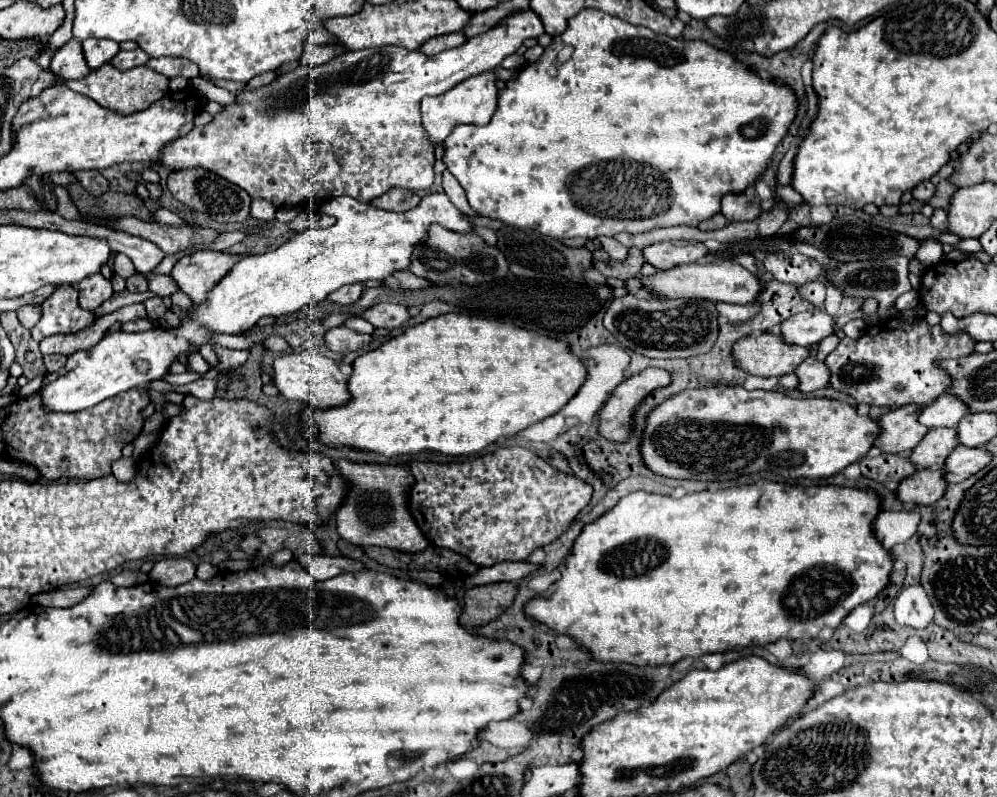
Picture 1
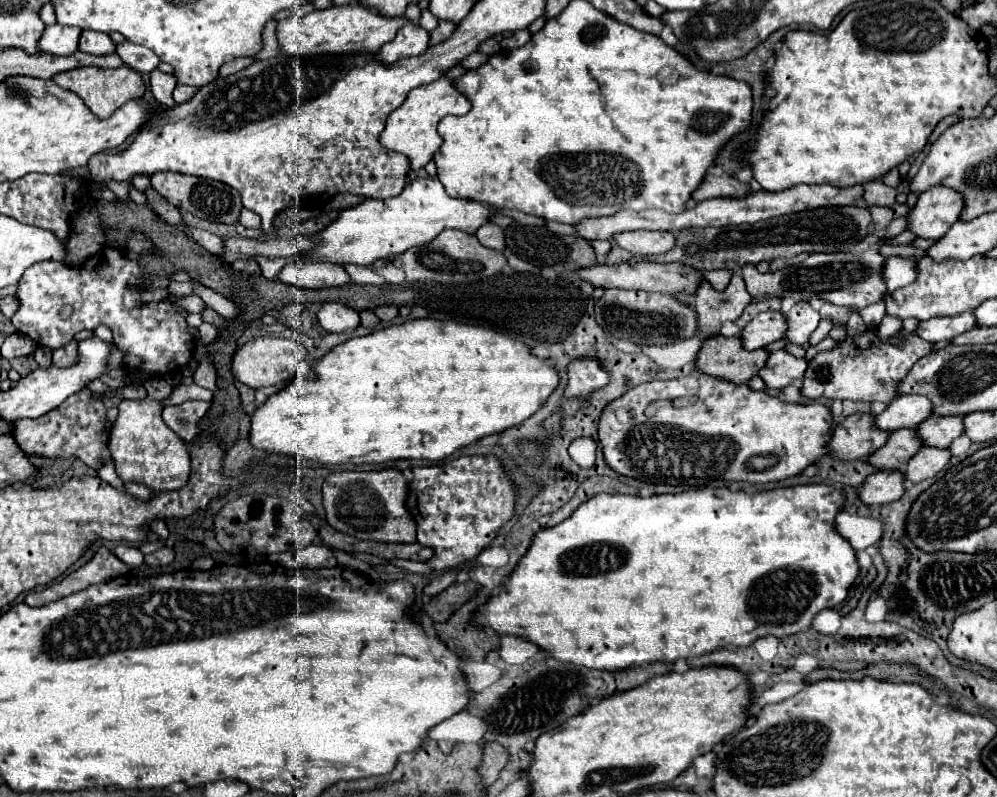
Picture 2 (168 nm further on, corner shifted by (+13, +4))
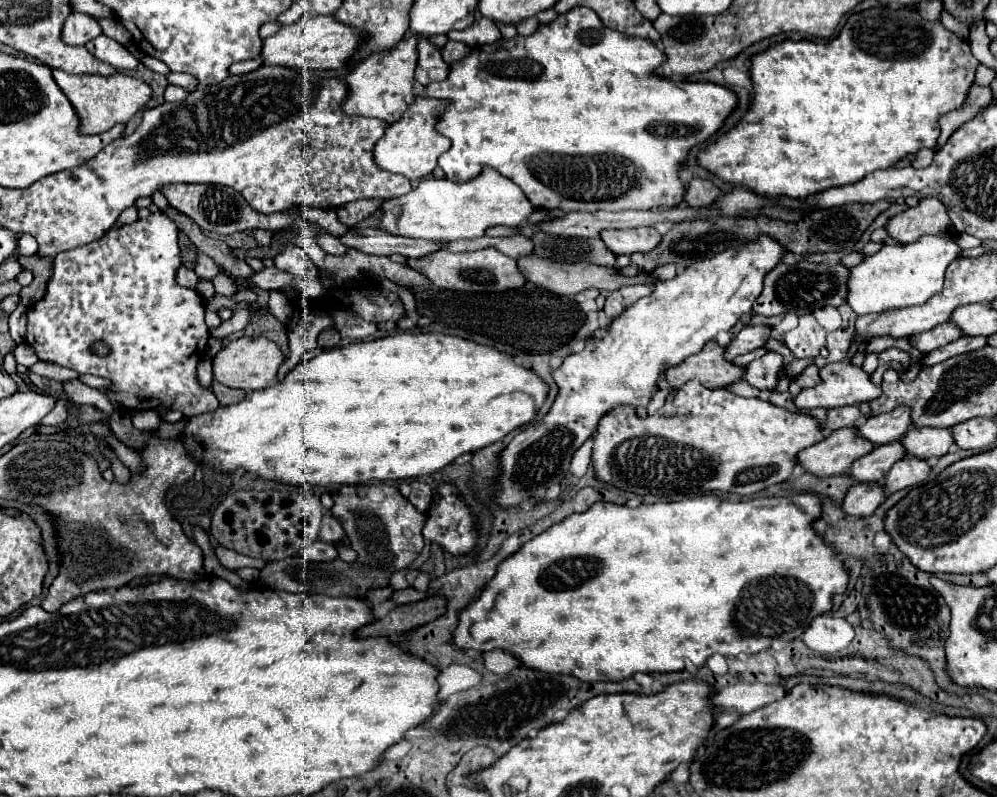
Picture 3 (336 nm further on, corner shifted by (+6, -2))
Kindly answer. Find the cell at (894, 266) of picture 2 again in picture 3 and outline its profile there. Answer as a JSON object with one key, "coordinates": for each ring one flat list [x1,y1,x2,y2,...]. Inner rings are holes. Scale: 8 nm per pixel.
{"coordinates":[[921,236,911,244,883,246,879,252,865,256,857,266,849,268,847,278,847,304,859,314,883,312,893,308,907,308,927,302,943,288,945,268,957,258,959,246,953,238]]}

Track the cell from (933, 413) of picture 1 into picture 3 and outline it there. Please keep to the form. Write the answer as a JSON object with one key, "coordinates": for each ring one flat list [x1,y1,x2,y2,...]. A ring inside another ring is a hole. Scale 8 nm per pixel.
{"coordinates":[[901,404,887,414,869,416,867,422,857,426,857,434,861,438,869,440,873,446,895,442,909,430,909,426,911,426,909,414,911,414,911,408]]}

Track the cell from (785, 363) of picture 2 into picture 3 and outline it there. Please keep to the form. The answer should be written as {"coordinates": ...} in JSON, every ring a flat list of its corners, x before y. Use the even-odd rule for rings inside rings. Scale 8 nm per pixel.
{"coordinates":[[767,352,765,356,749,362,743,372,743,380,759,390,771,390,777,384,777,372,783,366,783,356]]}

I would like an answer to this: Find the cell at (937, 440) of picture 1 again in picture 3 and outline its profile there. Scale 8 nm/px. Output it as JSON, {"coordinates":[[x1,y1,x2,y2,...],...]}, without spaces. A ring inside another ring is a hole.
{"coordinates":[[899,442,883,444,873,448,869,454,855,460,847,472,855,482,881,482,887,468,905,456,905,450]]}

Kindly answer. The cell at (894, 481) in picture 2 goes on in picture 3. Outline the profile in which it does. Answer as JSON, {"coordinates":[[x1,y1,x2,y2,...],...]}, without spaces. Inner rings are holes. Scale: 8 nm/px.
{"coordinates":[[877,482,855,484,847,490,847,496,841,504,841,510,847,516,863,518,863,516,871,516,883,500,885,500,885,492,883,492,881,484,877,484]]}

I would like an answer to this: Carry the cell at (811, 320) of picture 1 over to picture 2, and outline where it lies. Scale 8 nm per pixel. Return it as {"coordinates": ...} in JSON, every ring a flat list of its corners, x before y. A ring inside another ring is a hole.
{"coordinates":[[762,312,758,314,742,332,744,348,756,350,764,348,776,340,782,340,788,330,788,320,782,312]]}

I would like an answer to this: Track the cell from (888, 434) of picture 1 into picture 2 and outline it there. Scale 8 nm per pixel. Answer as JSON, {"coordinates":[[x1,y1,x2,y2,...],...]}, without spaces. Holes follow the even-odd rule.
{"coordinates":[[870,412,852,414,836,426,828,446,838,460,868,458,868,454,884,446,888,434,884,434,884,430,876,430,876,426,872,426,872,418,874,414]]}

